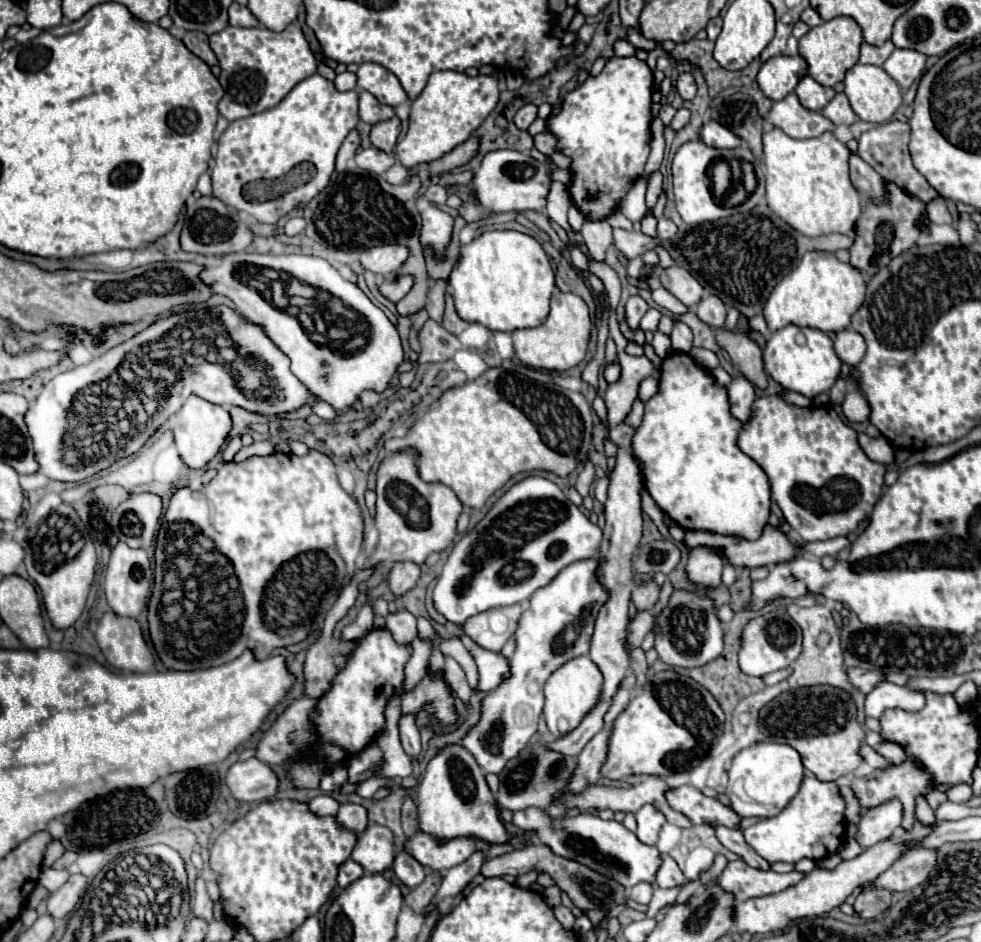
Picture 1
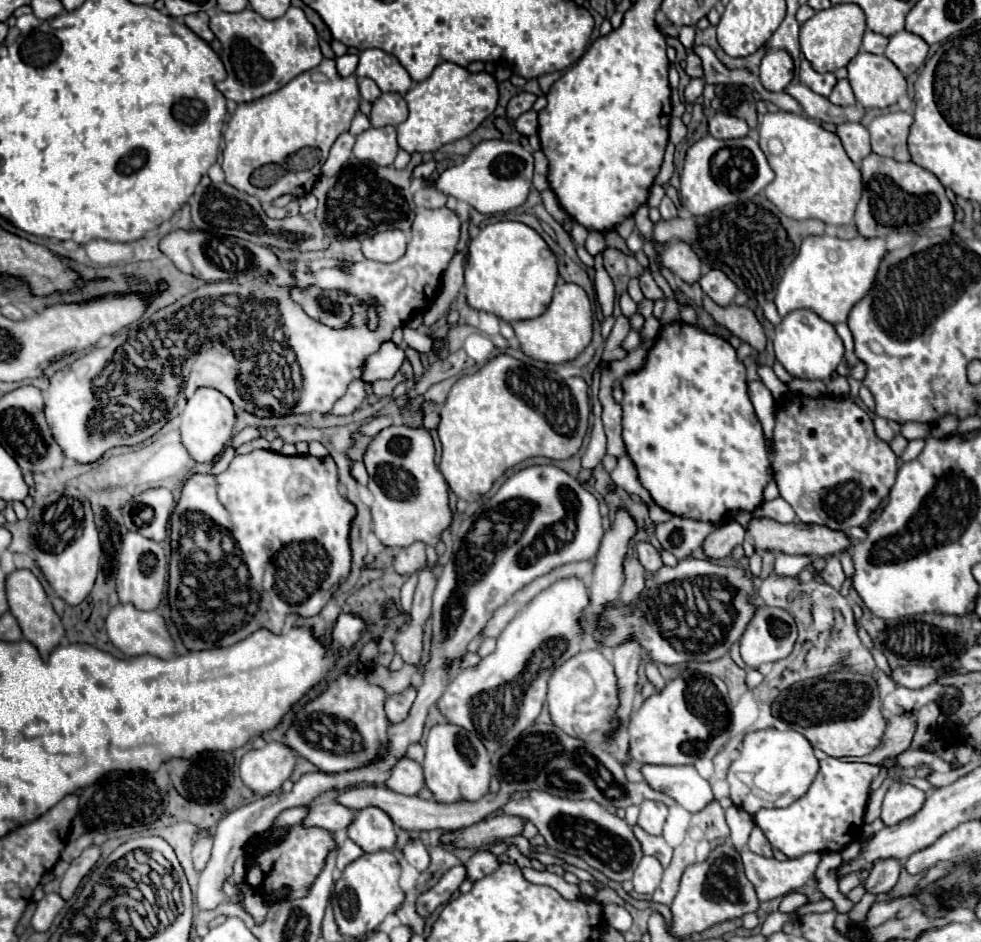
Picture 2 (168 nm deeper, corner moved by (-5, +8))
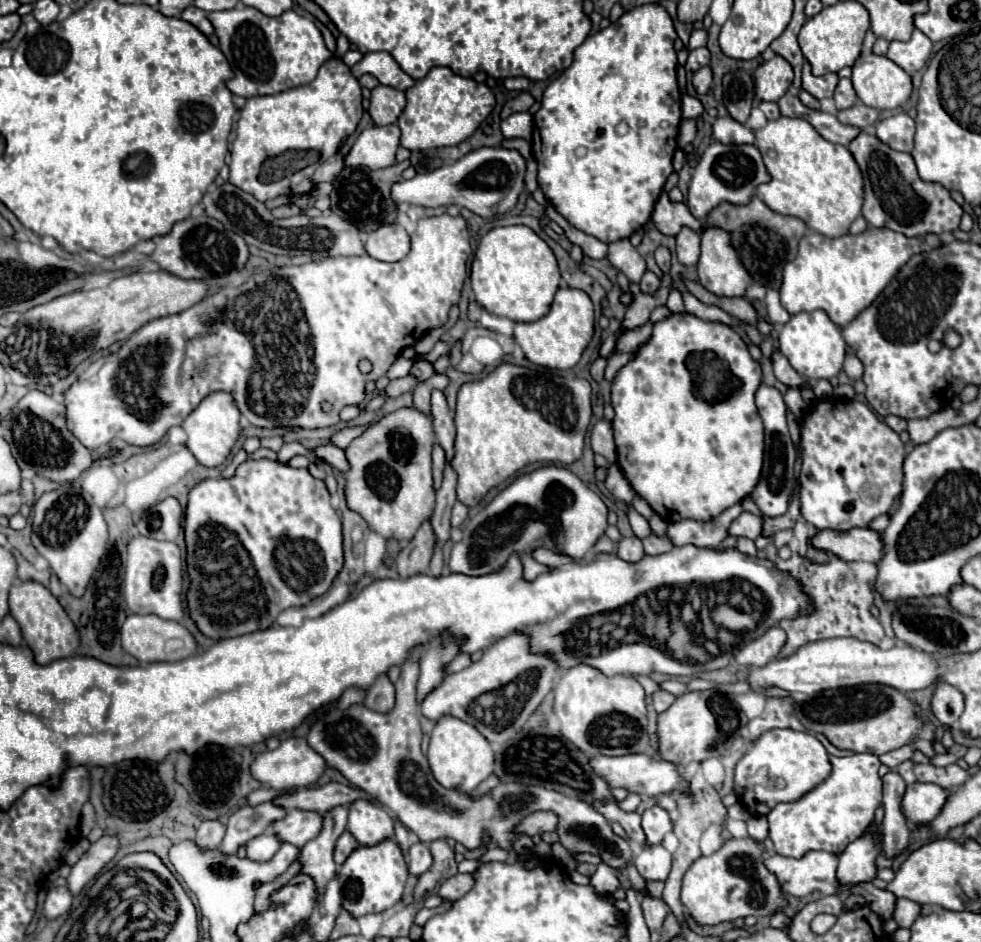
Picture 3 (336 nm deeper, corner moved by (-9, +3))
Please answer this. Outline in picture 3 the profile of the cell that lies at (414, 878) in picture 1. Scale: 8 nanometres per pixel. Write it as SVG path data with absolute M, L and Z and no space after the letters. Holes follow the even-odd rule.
M416 842L408 850L408 870L414 876L424 874L432 866L432 852L424 842Z

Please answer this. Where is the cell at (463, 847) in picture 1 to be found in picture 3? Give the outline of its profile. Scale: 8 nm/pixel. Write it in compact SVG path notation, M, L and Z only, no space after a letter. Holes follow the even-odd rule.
M532 812L528 818L524 818L518 824L516 830L526 832L528 836L534 836L534 834L556 830L556 824L558 824L558 816L554 812Z

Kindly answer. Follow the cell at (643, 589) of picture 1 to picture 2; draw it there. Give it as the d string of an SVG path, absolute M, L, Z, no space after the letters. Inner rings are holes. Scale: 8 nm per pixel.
M638 543L636 553L638 553L638 559L640 559L642 567L644 567L644 577L646 577L646 579L650 579L654 573L660 571L662 559L660 559L658 551L656 551L650 543Z

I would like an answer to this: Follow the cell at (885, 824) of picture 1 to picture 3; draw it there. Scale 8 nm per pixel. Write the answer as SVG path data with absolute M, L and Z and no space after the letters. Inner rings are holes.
M916 782L904 794L904 816L912 824L932 822L944 808L948 790L932 782Z

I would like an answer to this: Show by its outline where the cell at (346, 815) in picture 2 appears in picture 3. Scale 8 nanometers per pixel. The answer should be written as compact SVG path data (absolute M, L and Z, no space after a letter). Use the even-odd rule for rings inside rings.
M288 810L284 818L272 824L272 832L282 840L302 848L306 842L320 834L320 814L308 810Z

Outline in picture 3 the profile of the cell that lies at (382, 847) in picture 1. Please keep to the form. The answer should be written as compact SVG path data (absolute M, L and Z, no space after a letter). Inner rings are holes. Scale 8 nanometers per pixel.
M354 800L350 804L348 830L360 844L372 846L394 836L394 820L384 806L370 800Z

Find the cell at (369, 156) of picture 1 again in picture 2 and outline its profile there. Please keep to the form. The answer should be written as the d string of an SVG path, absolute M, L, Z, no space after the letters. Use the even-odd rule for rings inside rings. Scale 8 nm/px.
M370 127L356 137L354 155L362 161L374 161L376 165L392 165L398 153L396 129L394 127Z

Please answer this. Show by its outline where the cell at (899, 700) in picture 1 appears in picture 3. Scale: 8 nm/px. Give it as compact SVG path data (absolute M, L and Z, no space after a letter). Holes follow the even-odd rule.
M948 684L936 686L932 698L932 712L944 726L956 724L962 710L964 710L964 698L960 698L960 692L954 686Z

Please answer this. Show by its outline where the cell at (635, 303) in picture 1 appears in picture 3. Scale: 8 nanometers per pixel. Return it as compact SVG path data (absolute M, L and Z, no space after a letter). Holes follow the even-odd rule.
M646 270L644 276L642 276L642 280L640 280L640 290L644 294L654 294L658 288L660 288L660 278L654 272Z

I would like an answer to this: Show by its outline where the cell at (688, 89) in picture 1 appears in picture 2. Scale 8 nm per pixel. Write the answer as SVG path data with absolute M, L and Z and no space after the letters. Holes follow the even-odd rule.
M690 53L690 55L686 57L686 73L688 73L692 79L696 79L696 77L702 77L702 75L704 75L704 73L702 73L702 63L700 63L698 55Z

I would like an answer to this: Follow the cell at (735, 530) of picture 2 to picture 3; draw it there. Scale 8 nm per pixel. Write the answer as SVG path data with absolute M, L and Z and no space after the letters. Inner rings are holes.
M742 512L730 526L730 534L748 536L750 540L756 540L760 532L762 532L762 516L752 512Z

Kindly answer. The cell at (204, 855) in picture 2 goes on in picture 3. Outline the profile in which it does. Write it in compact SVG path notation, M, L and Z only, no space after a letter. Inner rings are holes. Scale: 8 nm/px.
M204 820L198 826L196 832L196 842L200 842L200 846L218 846L224 838L226 826L220 820Z

